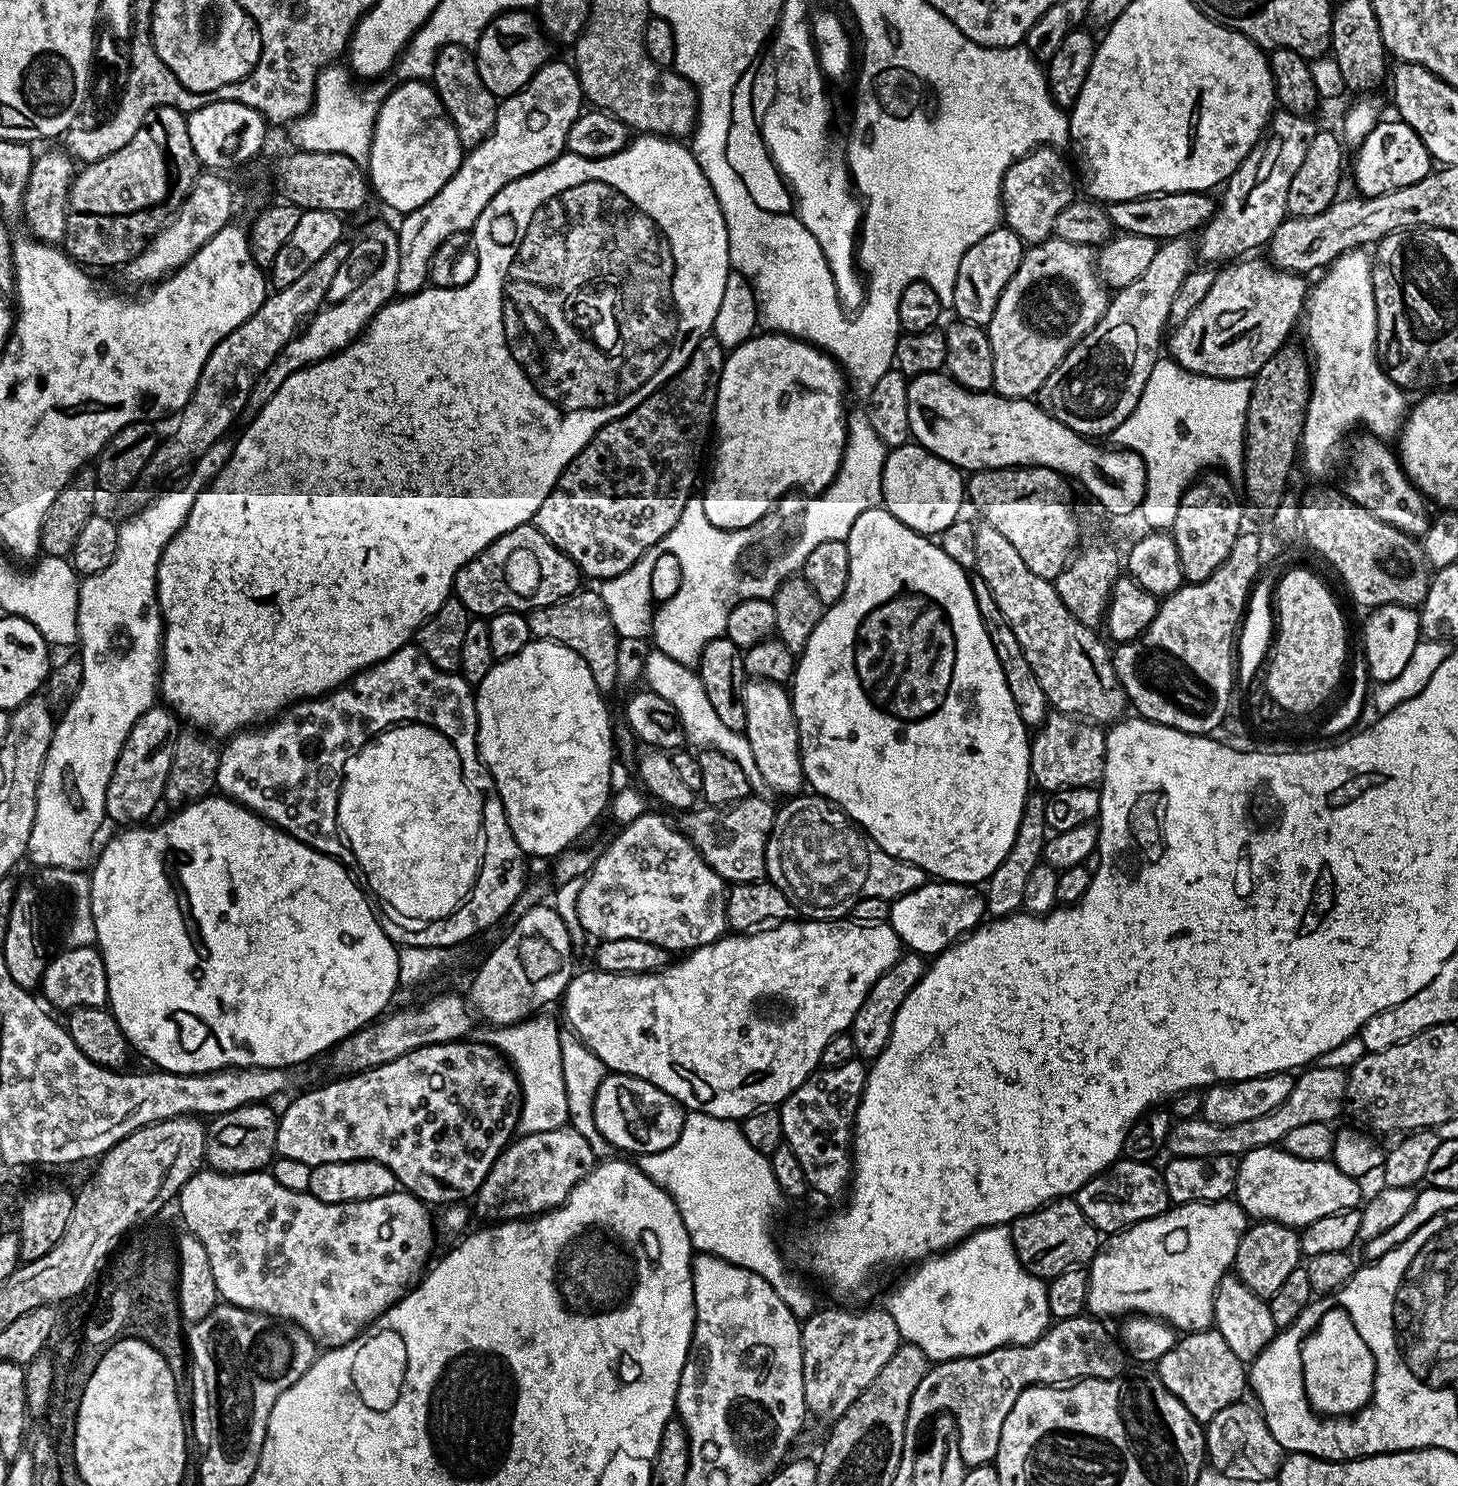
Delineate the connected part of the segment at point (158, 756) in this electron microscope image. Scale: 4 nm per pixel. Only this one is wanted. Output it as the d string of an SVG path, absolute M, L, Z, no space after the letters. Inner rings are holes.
M153 706L134 722L118 762L114 762L114 774L106 786L106 806L104 815L116 826L136 826L144 820L164 800L166 774L170 774L170 762L174 762L174 746L182 731L182 720L171 707Z

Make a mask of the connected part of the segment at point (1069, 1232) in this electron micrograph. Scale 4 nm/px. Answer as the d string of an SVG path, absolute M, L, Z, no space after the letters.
M1072 1198L1053 1200L1043 1208L1019 1216L1012 1221L1010 1231L1018 1262L1022 1262L1032 1276L1045 1282L1071 1268L1091 1265L1102 1247L1102 1234L1092 1225L1090 1218L1082 1214Z

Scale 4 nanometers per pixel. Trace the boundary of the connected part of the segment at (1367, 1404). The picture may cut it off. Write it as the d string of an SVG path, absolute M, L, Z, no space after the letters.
M1331 1294L1319 1297L1321 1302L1328 1302L1328 1308L1314 1320L1314 1324L1304 1332L1298 1334L1298 1362L1300 1362L1300 1388L1306 1402L1306 1412L1314 1416L1322 1426L1338 1424L1338 1422L1356 1422L1358 1414L1364 1414L1372 1408L1376 1400L1376 1386L1378 1386L1378 1356L1370 1342L1362 1336L1354 1316L1338 1302Z

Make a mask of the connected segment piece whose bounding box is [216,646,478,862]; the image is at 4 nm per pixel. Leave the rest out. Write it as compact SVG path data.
M405 646L390 654L390 658L370 665L334 691L323 696L313 696L311 700L299 700L267 727L256 726L236 733L225 743L228 745L223 745L216 786L228 799L255 812L269 824L276 825L322 854L344 862L349 859L350 849L338 831L338 798L346 762L371 737L395 725L411 723L436 728L458 749L476 748L478 718L473 685L456 672L444 672L434 667L420 648Z

